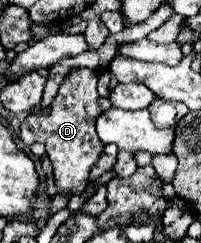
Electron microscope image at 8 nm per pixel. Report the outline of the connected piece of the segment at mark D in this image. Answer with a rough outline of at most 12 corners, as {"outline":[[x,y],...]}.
{"outline":[[71,69],[51,113],[19,127],[45,145],[55,187],[73,197],[105,147],[95,133],[99,75]]}

